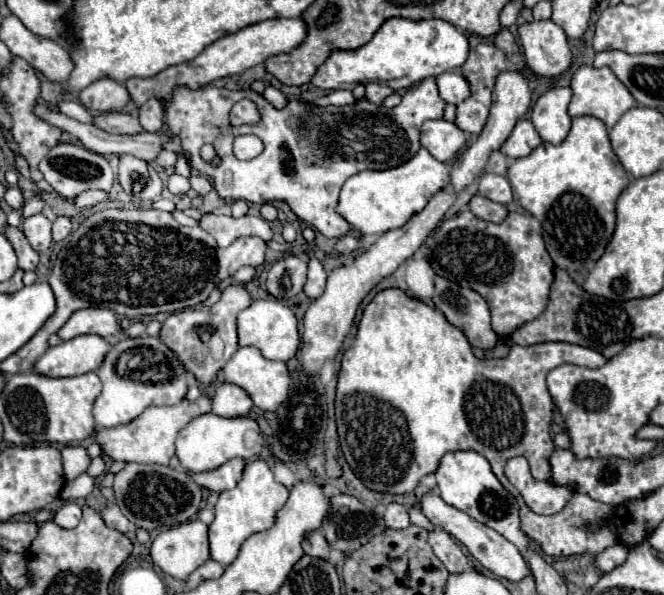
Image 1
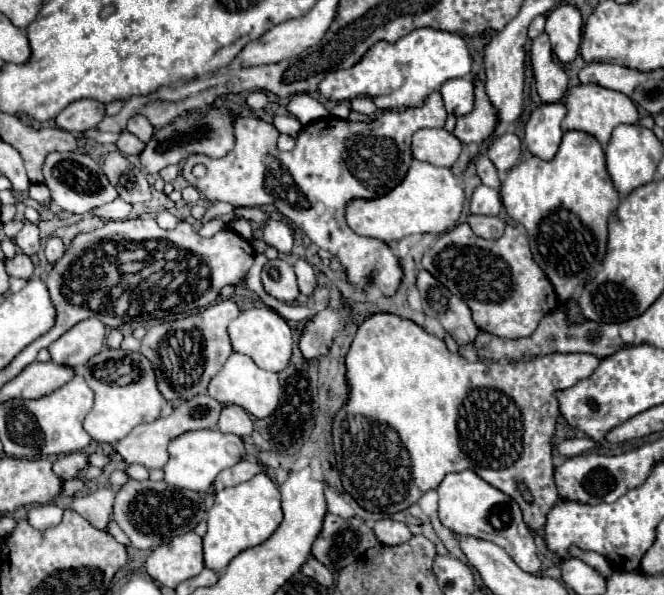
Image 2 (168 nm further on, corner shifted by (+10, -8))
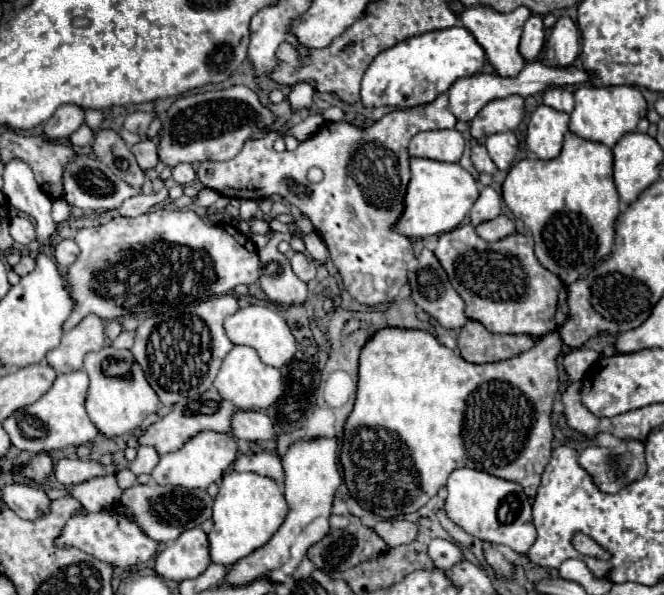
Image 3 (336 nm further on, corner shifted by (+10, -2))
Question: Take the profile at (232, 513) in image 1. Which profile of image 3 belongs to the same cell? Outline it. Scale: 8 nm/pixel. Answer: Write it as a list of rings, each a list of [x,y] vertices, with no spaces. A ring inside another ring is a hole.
[[[226,472],[212,510],[214,528],[208,534],[210,558],[216,564],[232,566],[270,540],[270,536],[284,522],[288,506],[284,500],[284,490],[276,480],[254,472]]]

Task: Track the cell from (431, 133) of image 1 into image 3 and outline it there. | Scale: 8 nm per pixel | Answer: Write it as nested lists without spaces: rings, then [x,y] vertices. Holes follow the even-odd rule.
[[[428,130],[418,132],[410,140],[410,156],[430,158],[440,162],[458,162],[464,152],[465,140],[458,130]]]

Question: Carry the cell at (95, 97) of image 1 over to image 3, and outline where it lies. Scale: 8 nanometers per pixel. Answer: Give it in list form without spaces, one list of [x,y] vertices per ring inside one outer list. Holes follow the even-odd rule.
[[[78,104],[60,106],[44,126],[46,138],[50,138],[50,140],[68,138],[74,130],[78,130],[84,124],[84,120],[86,120],[84,114],[86,114],[84,108],[78,108]]]

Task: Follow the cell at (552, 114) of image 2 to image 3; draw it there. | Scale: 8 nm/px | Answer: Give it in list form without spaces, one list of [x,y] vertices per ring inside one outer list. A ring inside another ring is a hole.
[[[538,106],[528,122],[526,144],[540,158],[550,160],[560,154],[564,132],[568,130],[570,116],[566,112],[558,112],[550,106]]]

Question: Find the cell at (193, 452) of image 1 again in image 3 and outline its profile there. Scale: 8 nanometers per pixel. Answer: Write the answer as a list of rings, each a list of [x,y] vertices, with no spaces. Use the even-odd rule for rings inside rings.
[[[198,432],[198,436],[192,436],[178,452],[170,452],[160,456],[160,462],[152,470],[152,480],[156,484],[172,484],[172,486],[184,486],[184,488],[200,488],[206,490],[212,482],[220,482],[222,474],[232,466],[236,458],[236,442],[234,436],[228,432]]]

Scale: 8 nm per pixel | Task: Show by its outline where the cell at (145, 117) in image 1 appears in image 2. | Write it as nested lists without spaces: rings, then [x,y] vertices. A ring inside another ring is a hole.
[[[142,116],[130,118],[126,130],[128,130],[130,134],[134,134],[136,138],[140,138],[142,142],[148,142],[148,140],[152,138],[152,134],[154,134],[154,128],[152,128],[150,122],[146,122],[146,118],[142,118]]]

